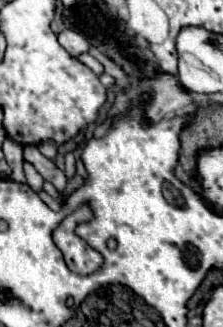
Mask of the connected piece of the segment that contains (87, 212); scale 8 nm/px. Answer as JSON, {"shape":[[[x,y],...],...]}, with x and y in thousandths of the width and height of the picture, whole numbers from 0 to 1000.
{"shape":[[[363,624],[327,654],[309,654],[265,697],[238,716],[247,746],[265,752],[265,765],[291,783],[291,807],[309,813],[309,826],[345,832],[345,838],[417,838],[426,826],[444,826],[462,789],[444,771],[408,765],[408,752],[390,752],[345,716],[336,697],[368,679],[399,676],[417,664],[417,648],[390,624]]]}

